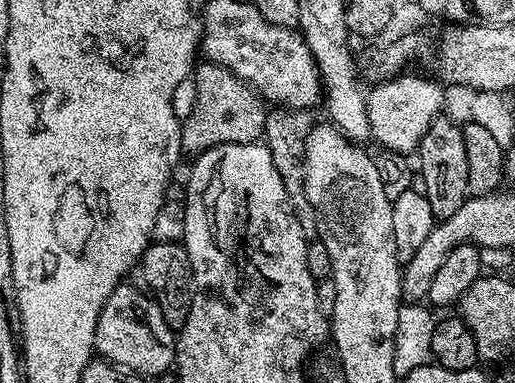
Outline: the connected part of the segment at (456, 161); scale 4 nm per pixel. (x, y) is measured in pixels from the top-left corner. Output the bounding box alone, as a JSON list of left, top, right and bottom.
[415,116,470,219]

